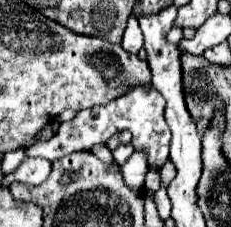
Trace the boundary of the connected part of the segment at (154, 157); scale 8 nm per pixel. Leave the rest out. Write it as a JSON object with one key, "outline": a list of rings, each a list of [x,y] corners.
{"outline":[[[135,87],[127,95],[107,105],[83,109],[75,115],[75,119],[63,121],[53,139],[31,145],[27,149],[27,157],[45,157],[49,161],[55,161],[73,151],[89,151],[93,145],[107,143],[107,139],[113,137],[113,133],[129,129],[133,133],[133,147],[143,149],[147,153],[147,167],[159,171],[169,159],[169,139],[171,139],[169,127],[163,119],[163,107],[165,99],[155,91],[155,87]]]}

